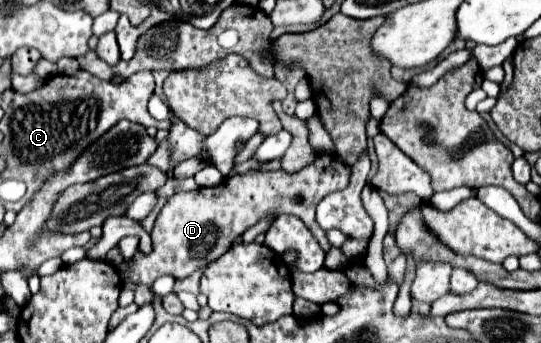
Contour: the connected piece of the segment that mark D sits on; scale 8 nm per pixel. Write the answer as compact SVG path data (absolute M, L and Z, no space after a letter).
M319 154L315 164L305 166L301 172L289 174L283 170L275 172L247 172L225 178L213 188L197 188L193 192L177 192L161 208L155 228L151 232L153 252L141 254L135 252L135 262L131 268L125 264L119 266L121 278L131 278L135 284L151 286L155 278L169 274L175 278L185 278L197 268L205 268L209 262L223 256L239 236L259 222L265 214L293 214L303 220L311 230L321 248L329 250L331 244L325 236L325 230L315 220L317 204L331 192L343 190L349 184L349 166L339 160L335 154Z

